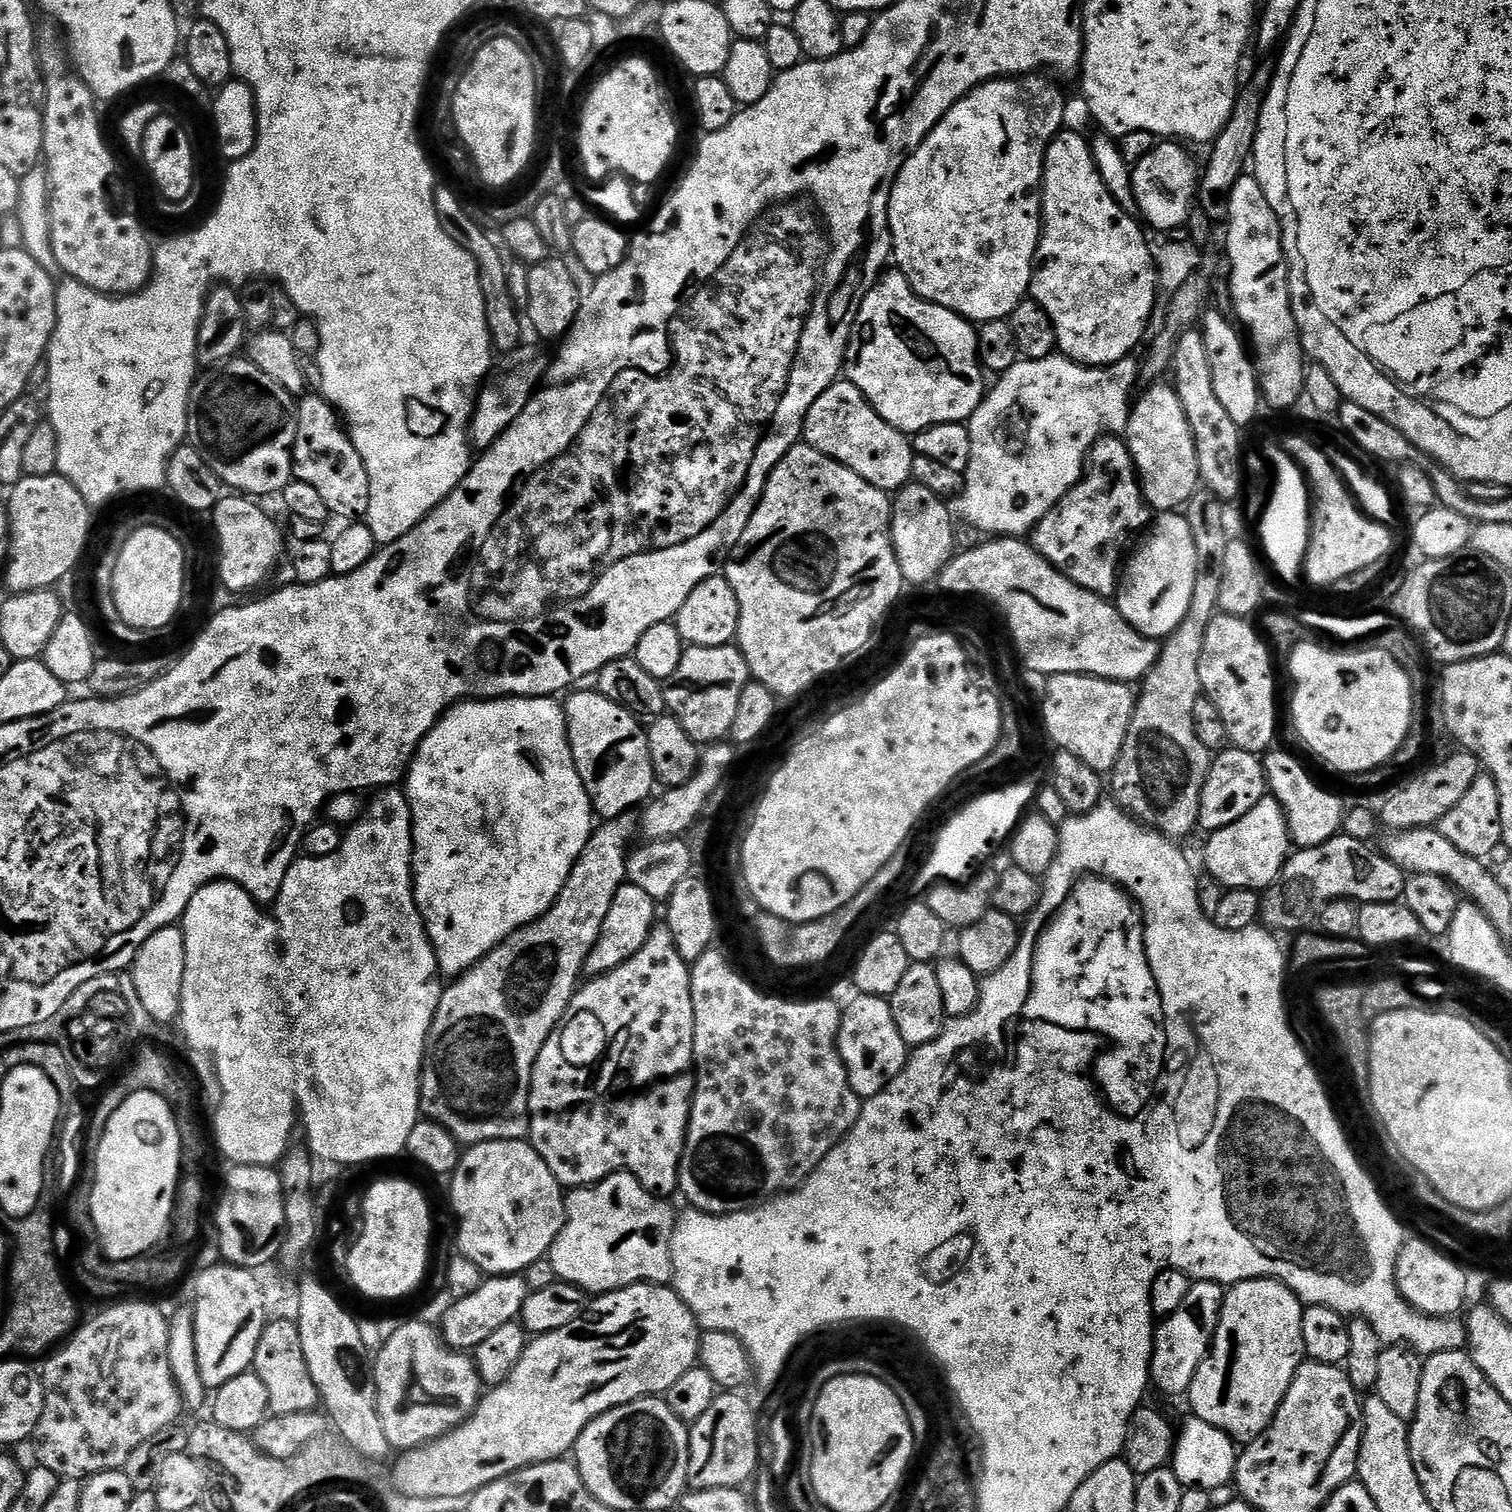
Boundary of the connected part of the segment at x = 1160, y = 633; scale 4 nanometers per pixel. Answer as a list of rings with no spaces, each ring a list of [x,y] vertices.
[[[1179,511],[1159,513],[1151,521],[1150,527],[1143,533],[1140,545],[1132,557],[1127,557],[1118,577],[1114,603],[1116,608],[1143,636],[1167,638],[1186,618],[1186,610],[1190,610],[1190,598],[1194,594],[1194,538],[1190,535],[1190,522],[1187,515]]]

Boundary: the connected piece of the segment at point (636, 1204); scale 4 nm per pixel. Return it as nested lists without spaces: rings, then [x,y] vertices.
[[[615,1172],[587,1188],[571,1189],[564,1202],[564,1225],[546,1257],[554,1266],[557,1281],[578,1286],[586,1294],[613,1292],[631,1284],[671,1285],[670,1242],[678,1212],[668,1203],[665,1197],[646,1190],[631,1172]]]

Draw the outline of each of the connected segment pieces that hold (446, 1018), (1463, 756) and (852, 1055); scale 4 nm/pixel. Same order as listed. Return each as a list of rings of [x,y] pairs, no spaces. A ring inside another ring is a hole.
[[[625,814],[616,816],[612,820],[604,820],[601,825],[601,828],[599,825],[593,831],[591,838],[586,842],[578,862],[574,862],[574,866],[570,870],[570,878],[566,878],[566,884],[562,886],[562,890],[548,912],[543,912],[532,924],[526,924],[507,936],[498,947],[491,948],[482,959],[476,961],[472,967],[467,968],[461,976],[455,977],[449,983],[452,985],[449,988],[445,987],[440,993],[440,1001],[426,1038],[424,1061],[420,1067],[420,1111],[427,1119],[434,1120],[437,1124],[443,1124],[448,1129],[448,1133],[461,1146],[481,1144],[487,1140],[524,1140],[528,1136],[528,1127],[530,1126],[528,1099],[530,1098],[532,1067],[546,1042],[546,1038],[550,1038],[550,1034],[556,1029],[560,1019],[564,1016],[564,1012],[568,1009],[568,1003],[572,1001],[578,987],[578,981],[584,971],[584,959],[590,954],[590,950],[602,930],[602,922],[606,918],[606,914],[610,914],[610,902],[614,902],[614,894],[618,894],[618,890],[628,880],[627,864],[630,855],[628,843],[631,842],[632,835],[637,835],[637,817],[632,814]]]
[[[1456,750],[1453,756],[1445,758],[1441,764],[1412,776],[1401,788],[1396,788],[1378,808],[1378,820],[1393,833],[1410,831],[1412,828],[1431,828],[1439,825],[1440,820],[1466,795],[1466,790],[1474,786],[1474,778],[1482,775],[1482,765],[1475,755],[1463,750]]]
[[[860,994],[855,998],[857,1000],[850,1001],[848,1008],[846,1004],[843,1009],[836,1045],[842,1054],[842,1062],[846,1066],[854,1094],[867,1098],[883,1092],[884,1087],[894,1082],[898,1074],[902,1074],[902,1070],[908,1065],[910,1049],[902,1034],[898,1034],[892,1005],[885,997]]]

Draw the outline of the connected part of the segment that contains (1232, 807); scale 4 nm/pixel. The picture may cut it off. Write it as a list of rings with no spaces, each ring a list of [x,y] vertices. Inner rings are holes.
[[[1231,746],[1215,753],[1212,765],[1208,767],[1206,782],[1202,786],[1199,827],[1211,834],[1230,826],[1230,822],[1238,822],[1242,814],[1247,814],[1253,806],[1258,806],[1267,792],[1268,779],[1264,773],[1264,762],[1257,753]]]

